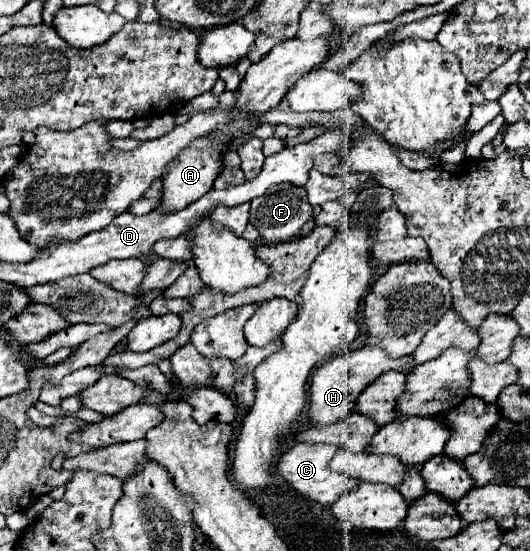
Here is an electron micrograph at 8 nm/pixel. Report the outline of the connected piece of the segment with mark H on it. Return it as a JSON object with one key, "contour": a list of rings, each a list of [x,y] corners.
{"contour":[[[364,346],[360,350],[352,350],[344,356],[336,356],[332,360],[328,360],[326,364],[322,364],[314,372],[314,376],[310,380],[310,388],[308,388],[310,400],[308,400],[308,414],[306,416],[308,416],[310,424],[312,426],[326,426],[326,424],[336,424],[338,420],[346,418],[354,410],[354,404],[356,404],[360,392],[386,370],[410,372],[412,370],[410,356],[392,360],[384,352],[380,352],[380,348]]]}

